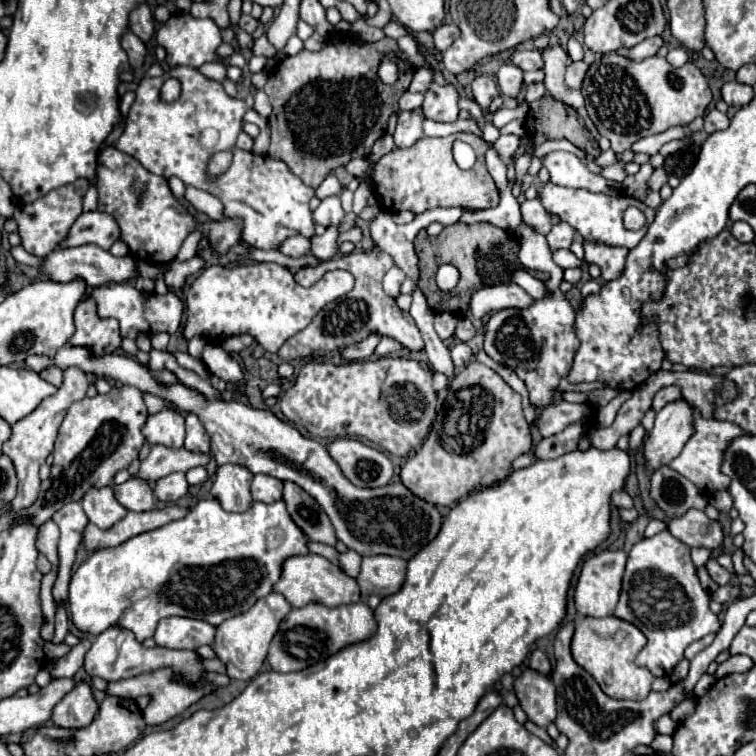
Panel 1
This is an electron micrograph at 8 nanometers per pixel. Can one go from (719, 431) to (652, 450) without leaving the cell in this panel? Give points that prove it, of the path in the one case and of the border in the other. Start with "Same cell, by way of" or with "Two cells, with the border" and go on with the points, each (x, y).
Two cells, with the border (669, 465), (677, 456), (679, 456), (681, 450), (683, 450), (683, 446), (687, 443), (688, 437), (691, 437), (692, 407)

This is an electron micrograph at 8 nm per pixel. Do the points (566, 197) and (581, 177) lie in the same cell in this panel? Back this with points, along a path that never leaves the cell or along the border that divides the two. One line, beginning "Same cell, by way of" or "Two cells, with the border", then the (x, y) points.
Two cells, with the border (550, 181), (559, 186), (583, 189), (594, 193), (608, 194), (609, 196), (619, 197), (624, 193)

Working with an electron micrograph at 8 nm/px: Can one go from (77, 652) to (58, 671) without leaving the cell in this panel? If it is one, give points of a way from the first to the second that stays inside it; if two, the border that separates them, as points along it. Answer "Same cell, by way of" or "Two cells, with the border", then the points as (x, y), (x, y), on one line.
Same cell, by way of (61, 669)

